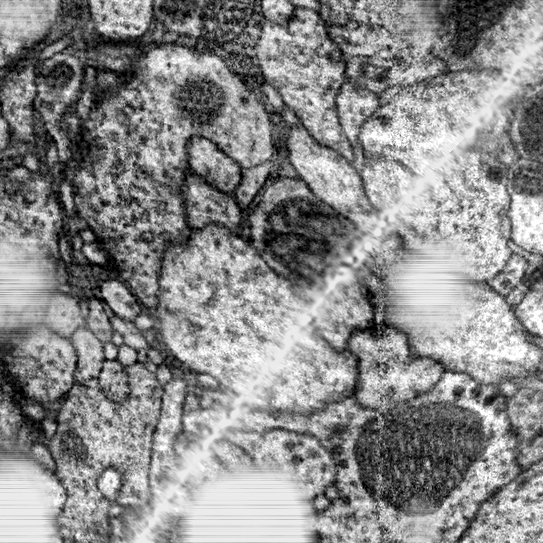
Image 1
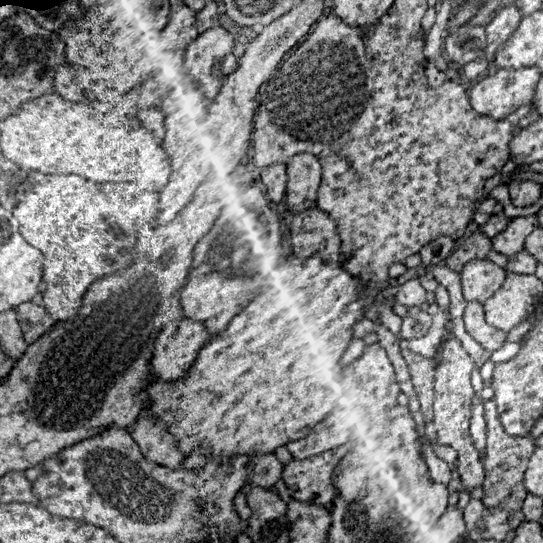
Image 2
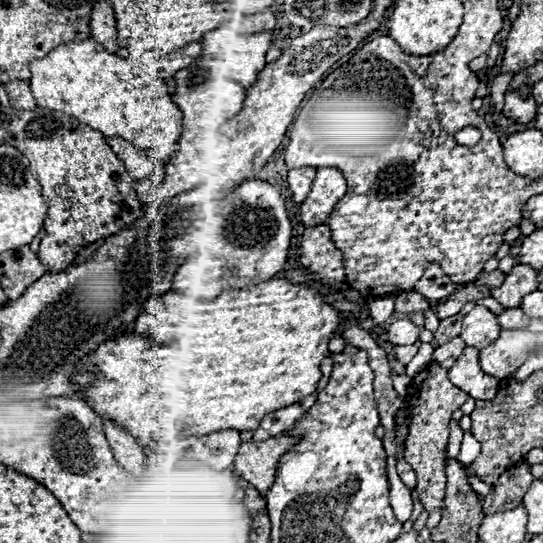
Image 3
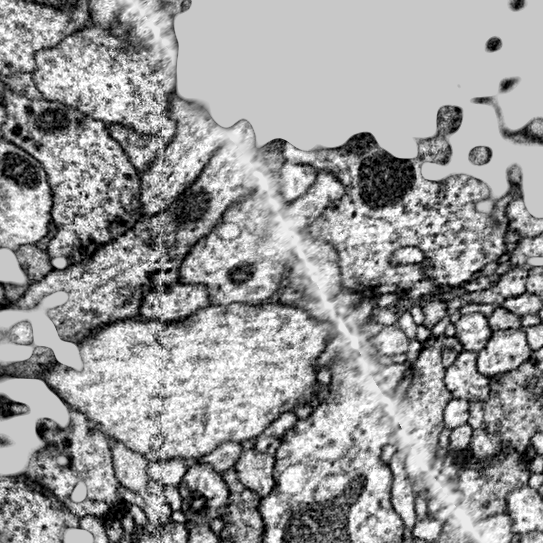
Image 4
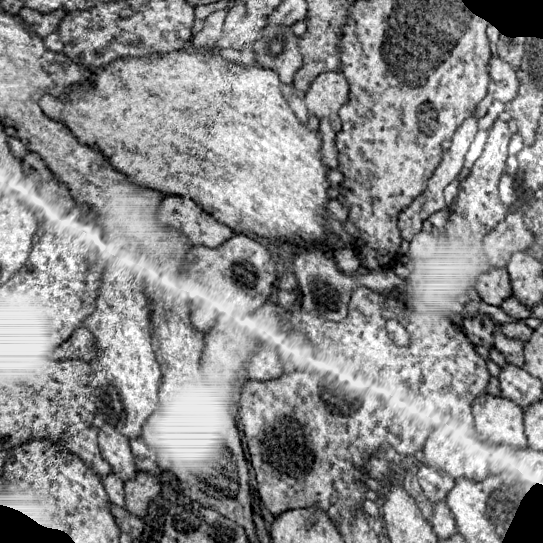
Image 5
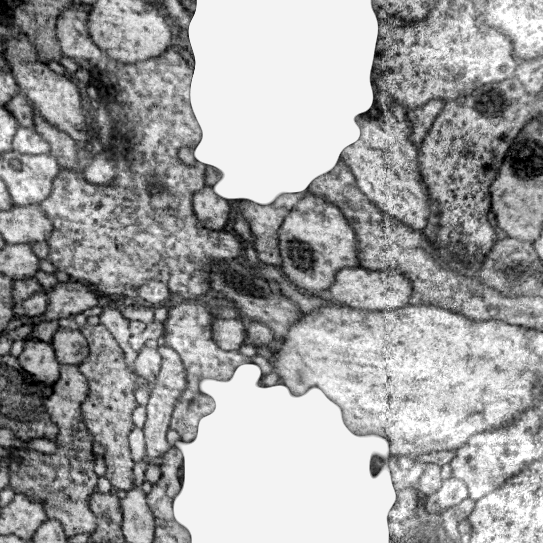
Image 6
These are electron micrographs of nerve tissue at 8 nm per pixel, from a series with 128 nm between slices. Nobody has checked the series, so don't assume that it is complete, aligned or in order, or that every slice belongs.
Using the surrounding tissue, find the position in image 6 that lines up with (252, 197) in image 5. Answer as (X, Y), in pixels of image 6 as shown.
(324, 335)

